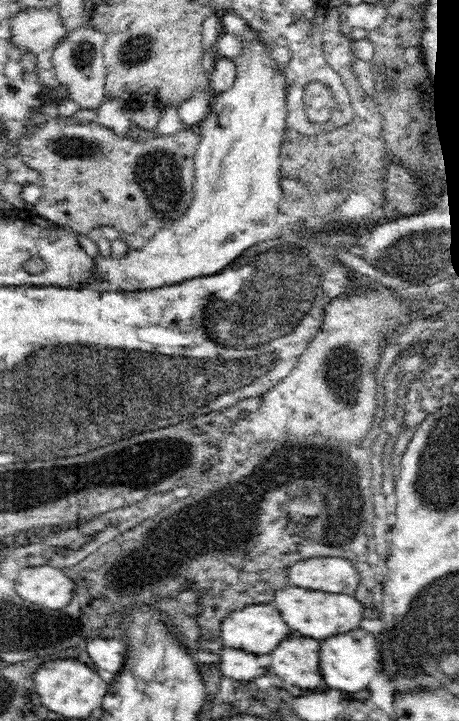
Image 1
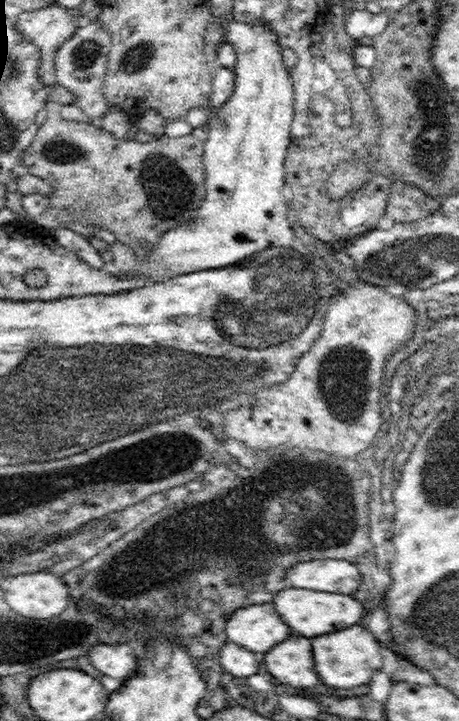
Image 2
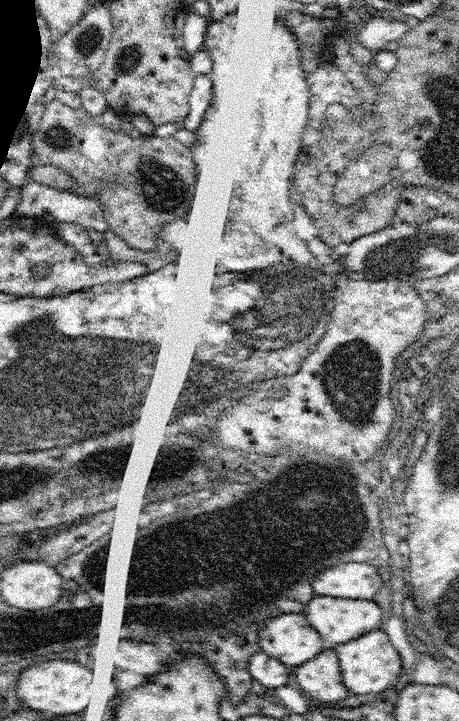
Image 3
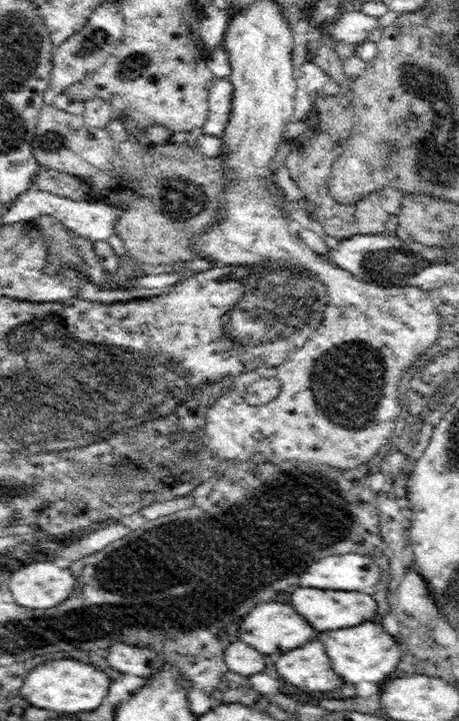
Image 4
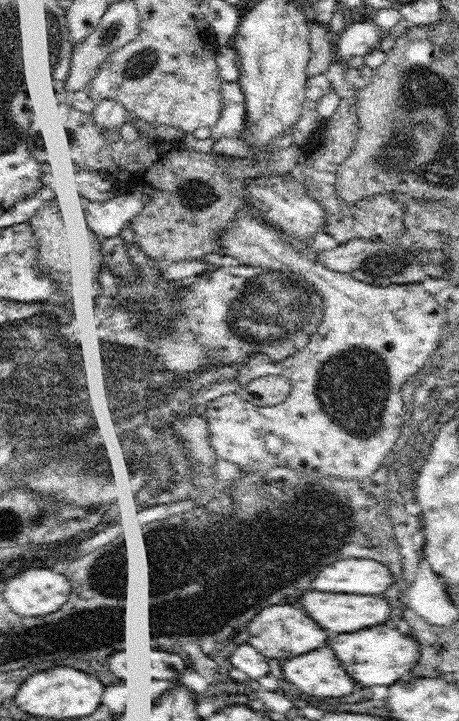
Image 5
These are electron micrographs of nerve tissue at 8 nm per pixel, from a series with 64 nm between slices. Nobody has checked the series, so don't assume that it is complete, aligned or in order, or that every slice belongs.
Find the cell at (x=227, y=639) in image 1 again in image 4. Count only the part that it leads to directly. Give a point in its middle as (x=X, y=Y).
(x=272, y=628)

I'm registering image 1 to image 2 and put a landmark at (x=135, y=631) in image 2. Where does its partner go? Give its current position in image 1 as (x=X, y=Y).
(x=132, y=631)

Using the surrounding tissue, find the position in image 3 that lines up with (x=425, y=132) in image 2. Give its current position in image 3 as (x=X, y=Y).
(x=442, y=132)

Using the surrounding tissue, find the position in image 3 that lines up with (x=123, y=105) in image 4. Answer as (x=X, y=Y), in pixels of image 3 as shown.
(x=116, y=100)

